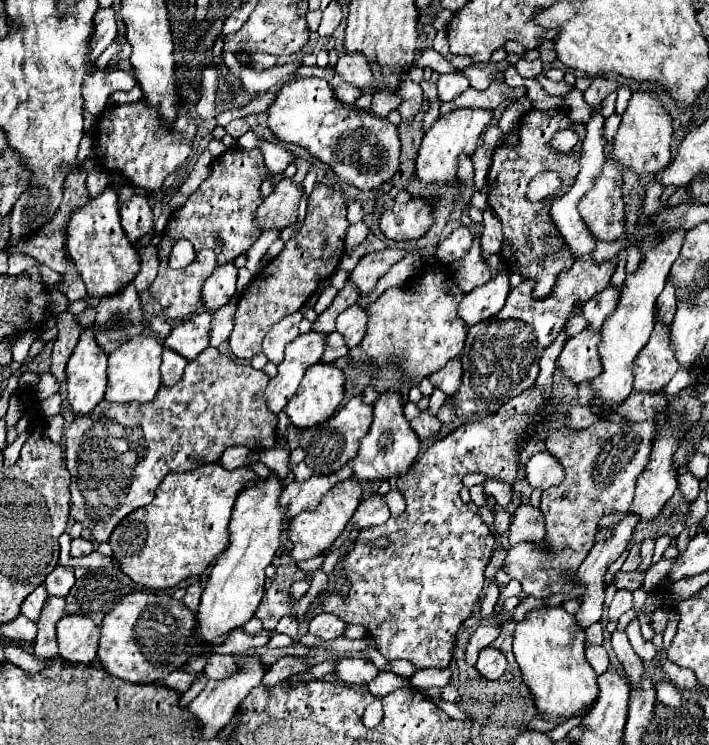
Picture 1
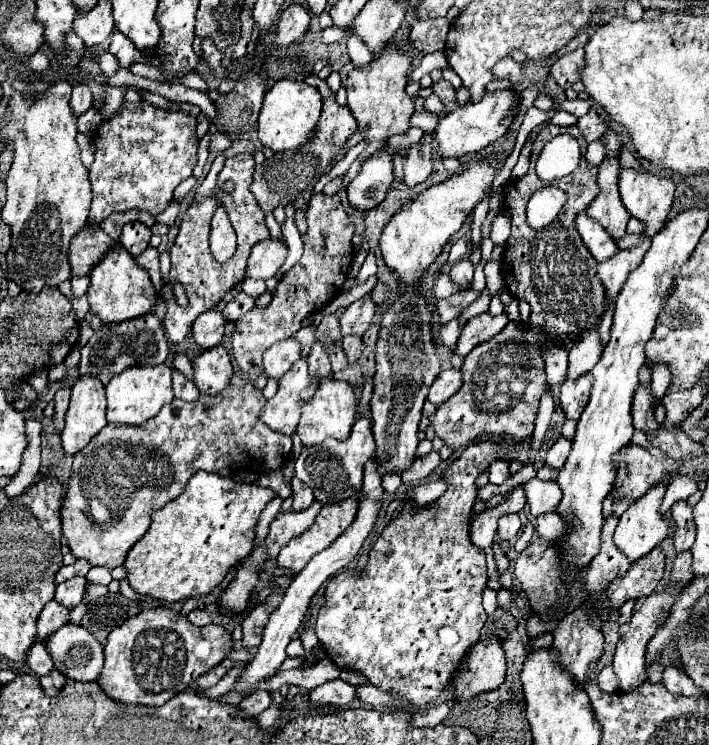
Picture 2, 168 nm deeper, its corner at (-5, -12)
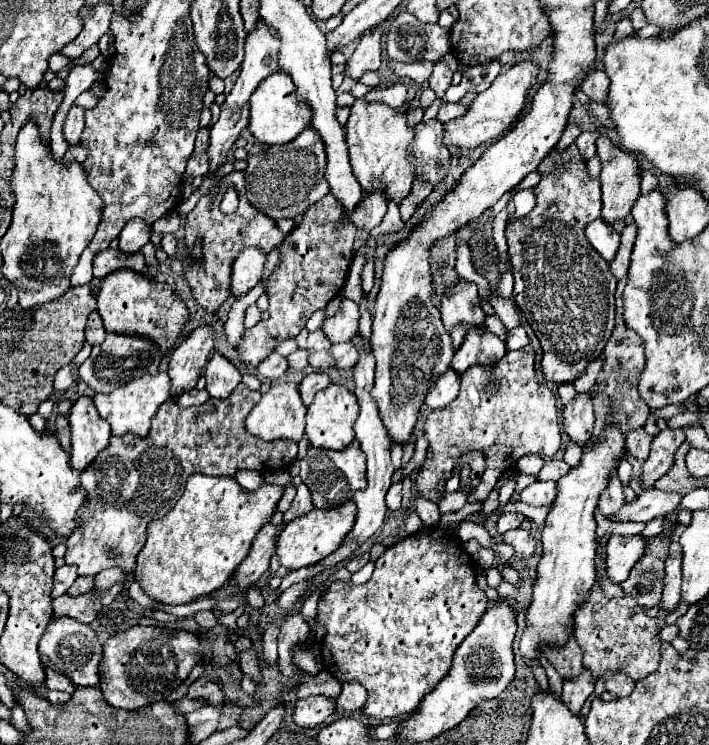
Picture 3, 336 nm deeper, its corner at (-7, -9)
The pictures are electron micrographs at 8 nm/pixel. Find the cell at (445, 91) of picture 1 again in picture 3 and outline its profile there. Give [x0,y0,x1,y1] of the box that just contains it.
[429,59,453,97]

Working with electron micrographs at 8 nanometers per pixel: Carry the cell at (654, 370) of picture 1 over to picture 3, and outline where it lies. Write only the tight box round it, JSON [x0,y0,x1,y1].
[625,429,653,461]

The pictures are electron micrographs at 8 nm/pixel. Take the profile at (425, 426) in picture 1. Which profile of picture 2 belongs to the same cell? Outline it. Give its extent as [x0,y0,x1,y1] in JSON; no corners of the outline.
[401,450,441,484]

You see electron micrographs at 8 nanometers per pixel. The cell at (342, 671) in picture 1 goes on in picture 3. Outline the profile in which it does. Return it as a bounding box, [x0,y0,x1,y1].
[293,697,335,729]

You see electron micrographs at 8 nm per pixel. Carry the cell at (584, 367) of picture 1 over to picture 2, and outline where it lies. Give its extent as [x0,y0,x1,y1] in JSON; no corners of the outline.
[561,372,593,420]

